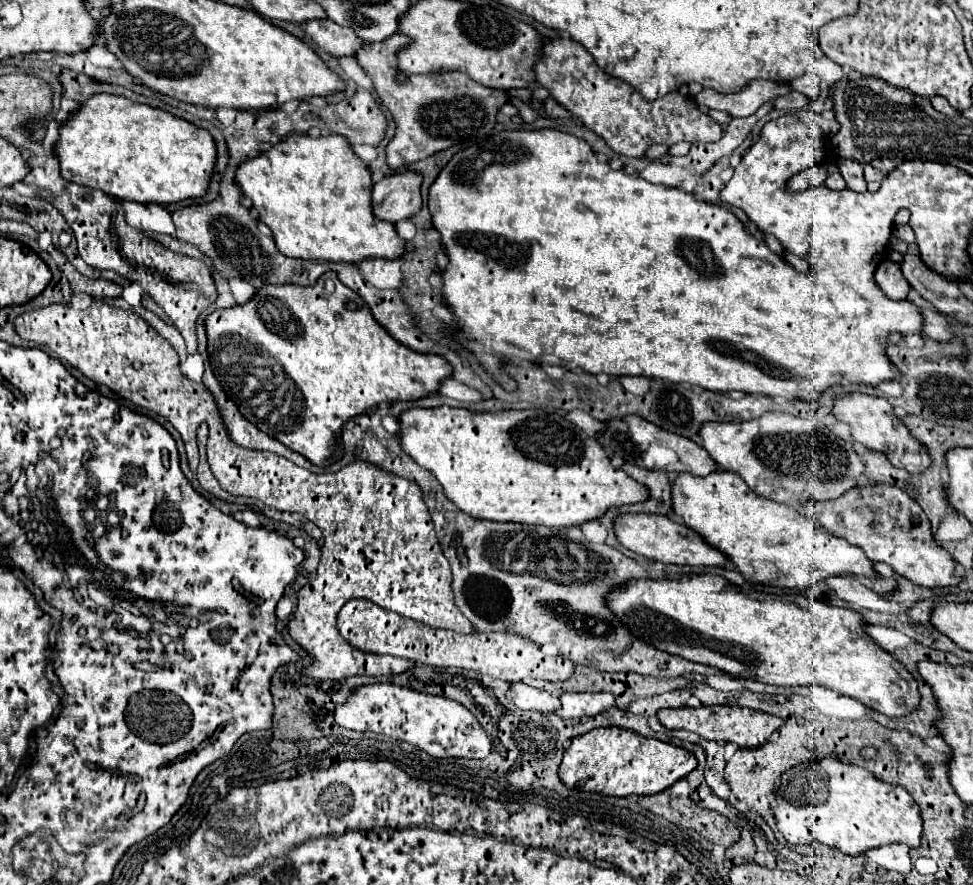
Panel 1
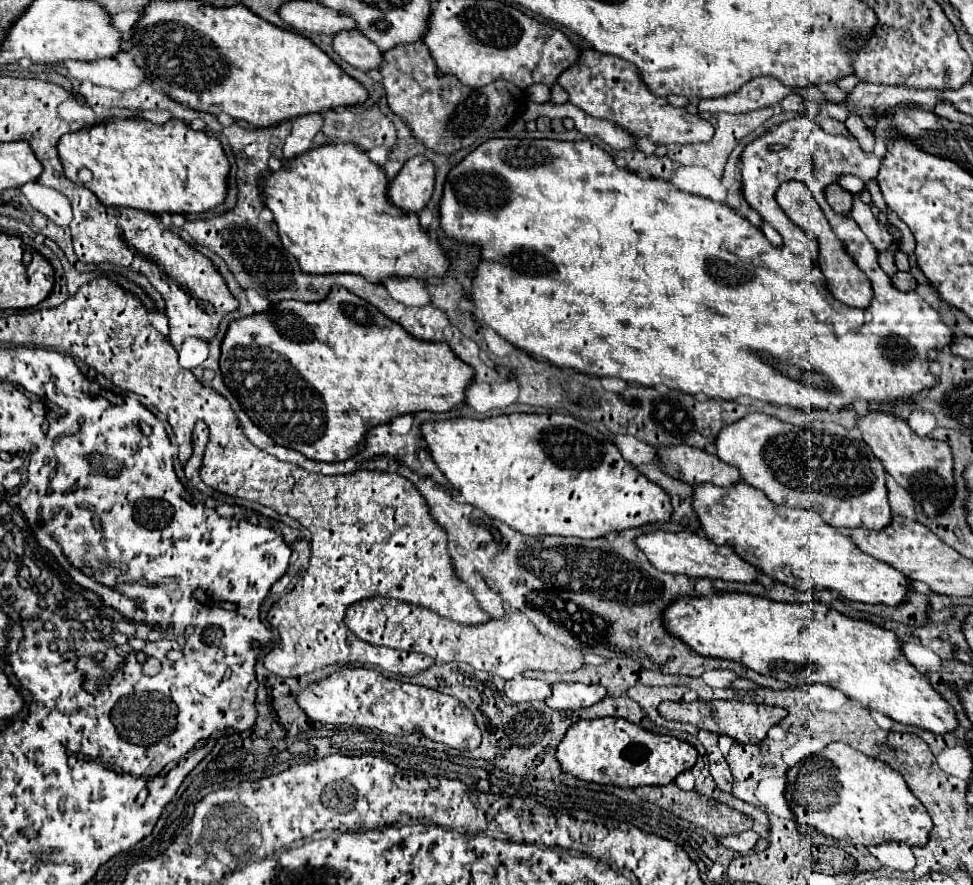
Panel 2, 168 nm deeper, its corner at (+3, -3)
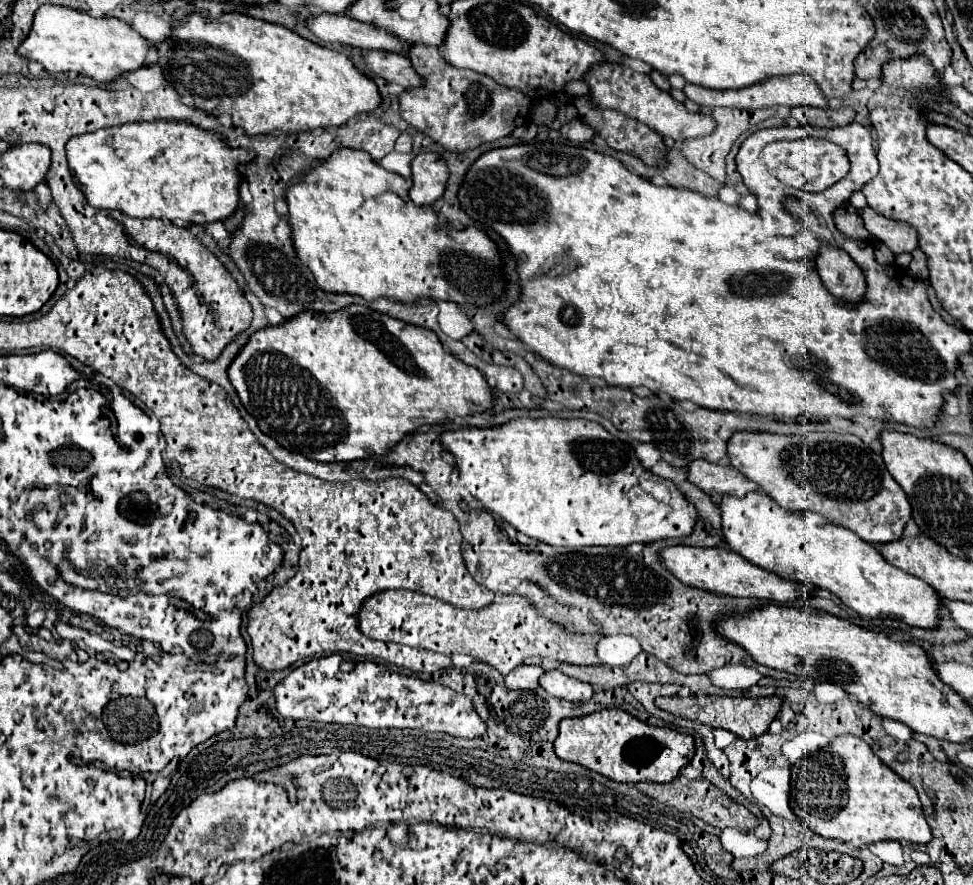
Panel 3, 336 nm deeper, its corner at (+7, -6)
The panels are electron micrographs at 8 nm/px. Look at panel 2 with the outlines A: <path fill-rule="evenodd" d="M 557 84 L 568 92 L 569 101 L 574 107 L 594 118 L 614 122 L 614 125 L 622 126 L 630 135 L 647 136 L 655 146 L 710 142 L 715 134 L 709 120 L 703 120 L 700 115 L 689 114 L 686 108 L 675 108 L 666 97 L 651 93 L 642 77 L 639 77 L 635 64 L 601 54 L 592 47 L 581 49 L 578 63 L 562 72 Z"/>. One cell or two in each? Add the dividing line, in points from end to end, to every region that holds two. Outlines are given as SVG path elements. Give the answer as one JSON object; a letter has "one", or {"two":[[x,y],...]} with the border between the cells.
{"A":"one"}

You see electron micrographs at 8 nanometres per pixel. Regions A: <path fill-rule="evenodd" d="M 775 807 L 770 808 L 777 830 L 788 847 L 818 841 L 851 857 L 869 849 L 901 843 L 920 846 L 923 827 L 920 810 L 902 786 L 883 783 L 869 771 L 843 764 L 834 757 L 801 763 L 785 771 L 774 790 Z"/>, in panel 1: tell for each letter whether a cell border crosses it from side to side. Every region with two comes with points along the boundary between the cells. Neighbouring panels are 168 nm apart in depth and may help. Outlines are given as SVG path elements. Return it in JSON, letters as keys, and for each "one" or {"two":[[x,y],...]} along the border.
{"A":"one"}

